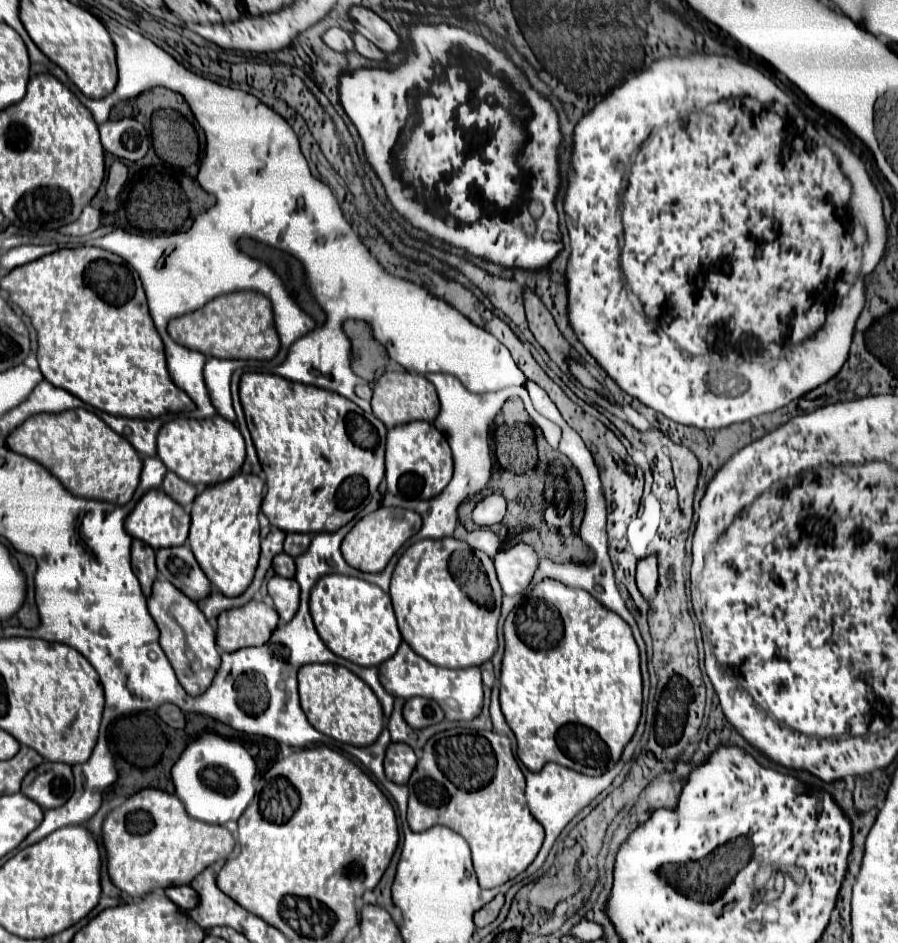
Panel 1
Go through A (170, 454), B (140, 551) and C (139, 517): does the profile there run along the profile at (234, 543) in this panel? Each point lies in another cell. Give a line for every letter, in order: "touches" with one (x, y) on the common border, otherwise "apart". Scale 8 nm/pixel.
A: touches (224, 480)
B: apart
C: touches (189, 527)

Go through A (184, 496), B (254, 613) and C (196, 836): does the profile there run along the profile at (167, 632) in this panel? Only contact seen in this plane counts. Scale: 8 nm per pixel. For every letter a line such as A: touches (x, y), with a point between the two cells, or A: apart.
A: apart
B: touches (216, 640)
C: apart

